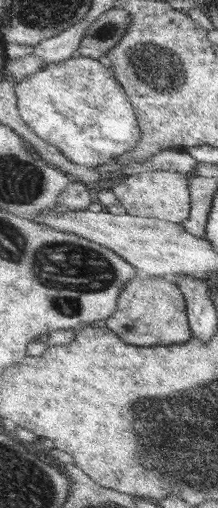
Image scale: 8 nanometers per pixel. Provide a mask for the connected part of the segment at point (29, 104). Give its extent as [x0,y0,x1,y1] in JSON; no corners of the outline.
[17,56,142,166]

